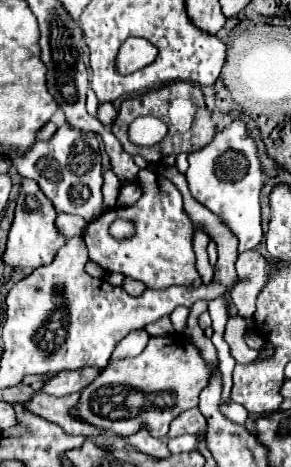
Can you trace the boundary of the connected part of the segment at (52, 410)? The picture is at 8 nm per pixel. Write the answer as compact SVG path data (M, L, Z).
M36 393L26 403L26 411L44 417L50 423L60 425L66 433L84 435L84 437L104 435L106 433L104 429L96 429L86 421L80 421L80 417L72 417L72 409L76 407L76 401L80 401L80 393L72 393L66 397L48 397L44 393Z

